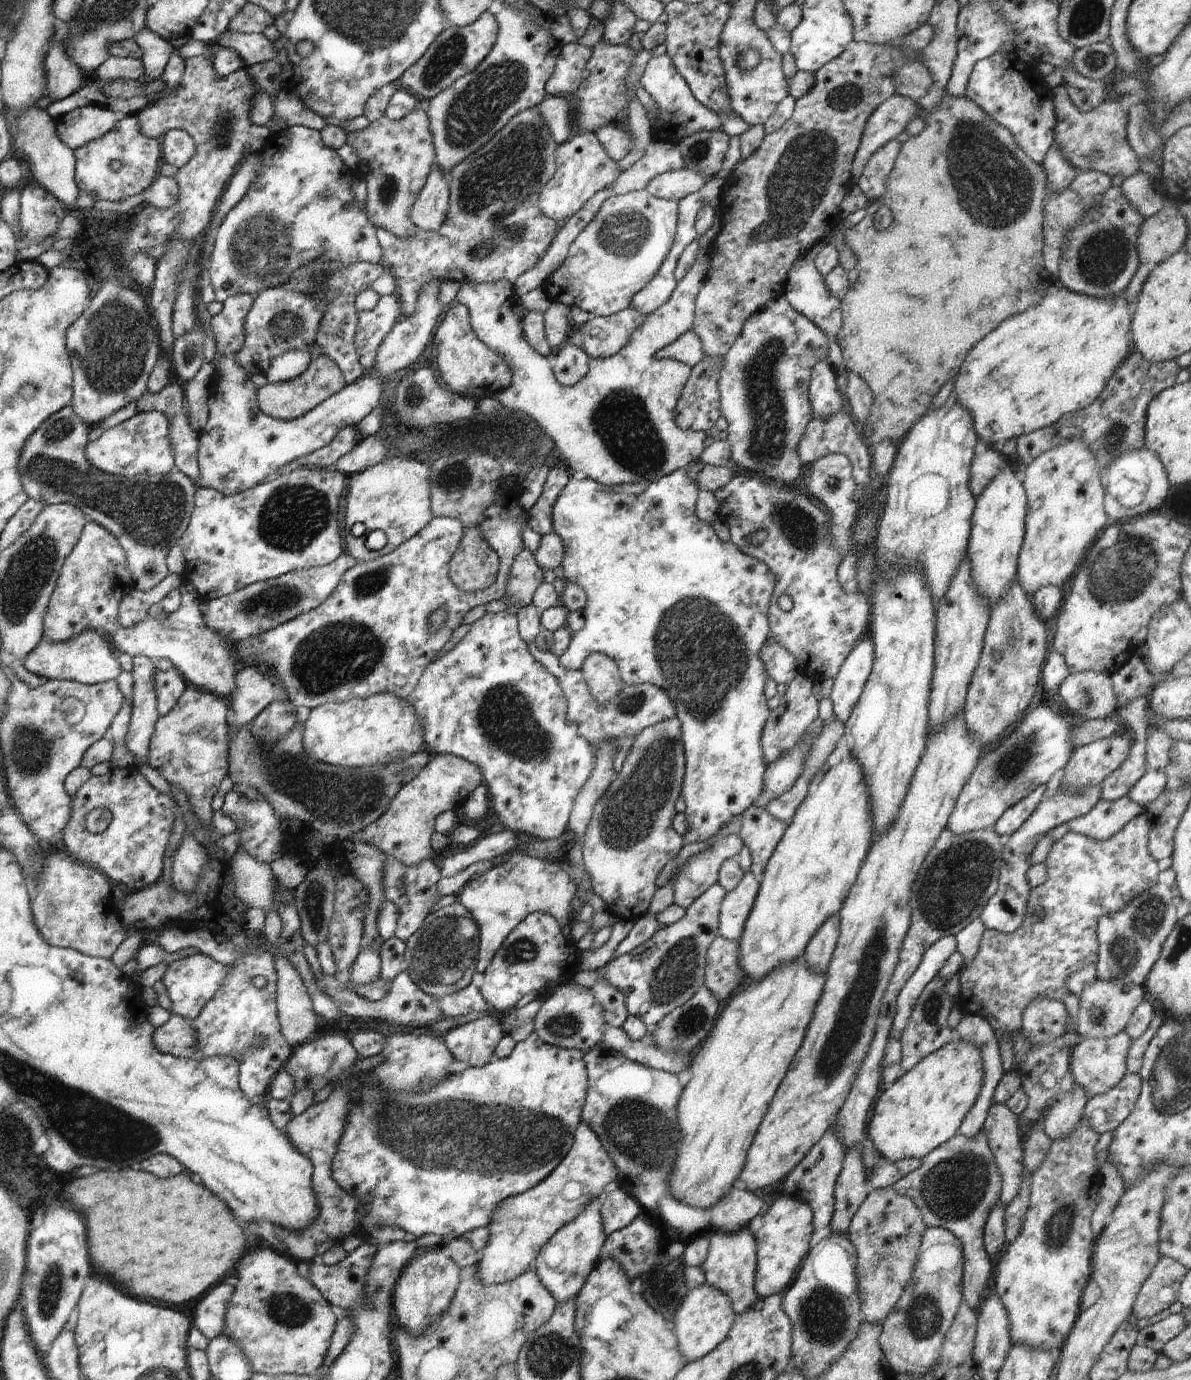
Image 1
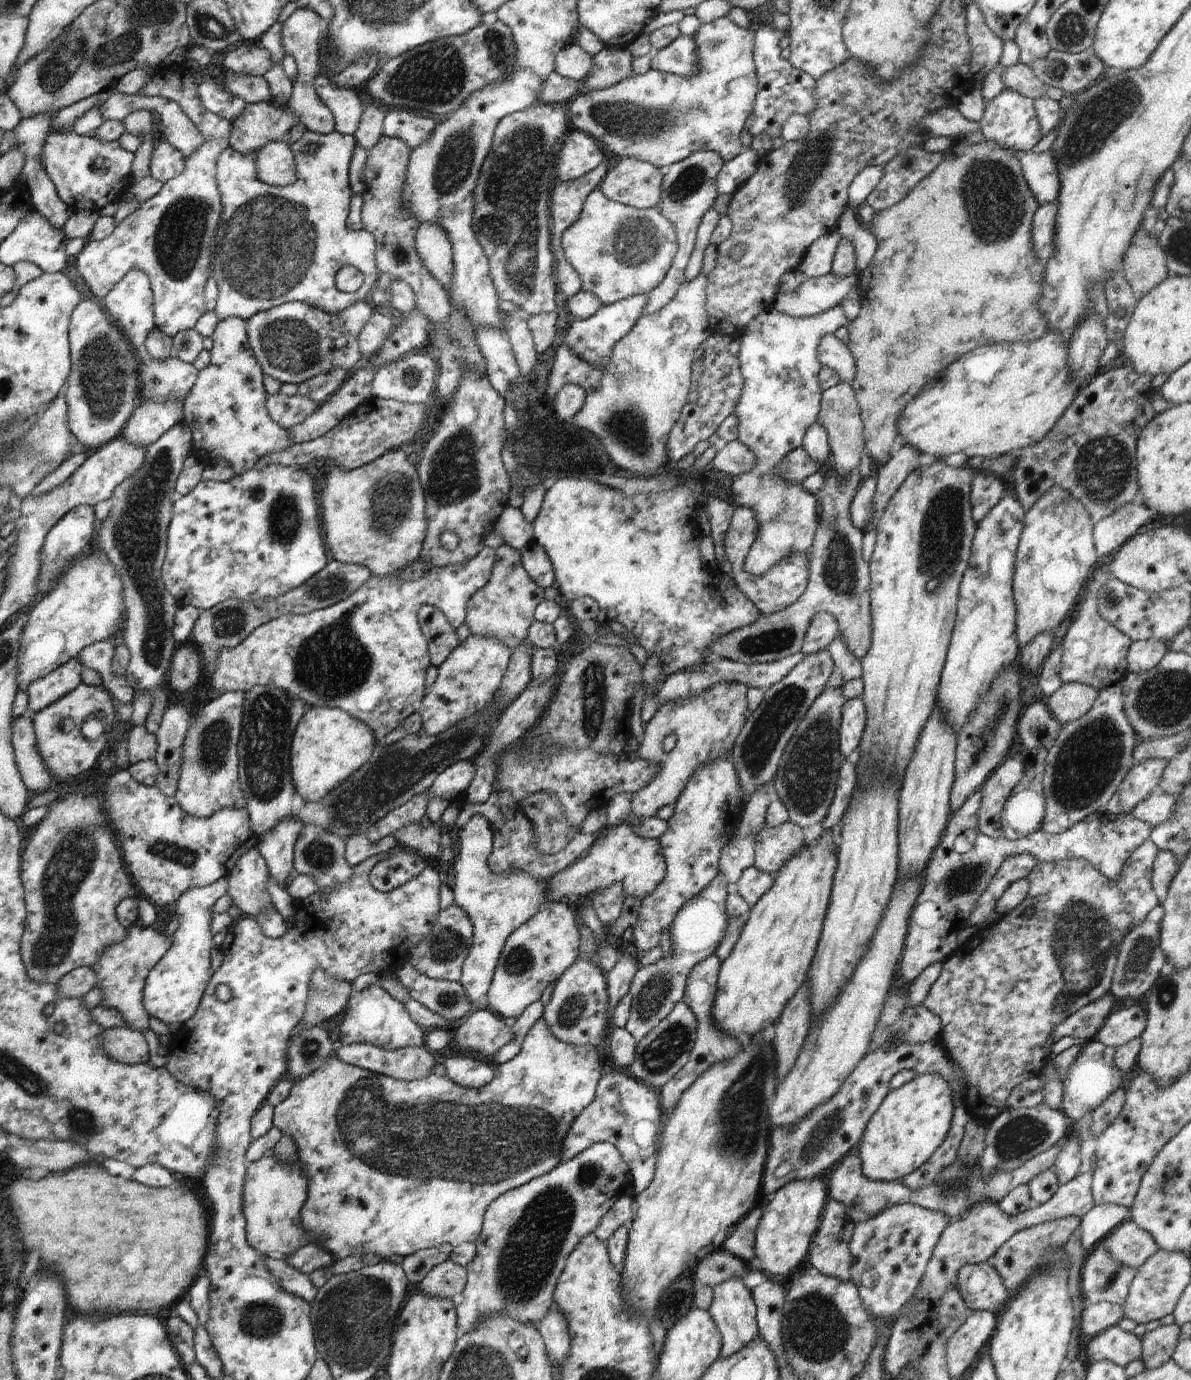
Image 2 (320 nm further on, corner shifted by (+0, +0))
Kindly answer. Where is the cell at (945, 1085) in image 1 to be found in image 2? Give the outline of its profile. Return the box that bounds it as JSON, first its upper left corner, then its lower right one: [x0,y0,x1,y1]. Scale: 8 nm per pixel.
[859,1075,955,1181]

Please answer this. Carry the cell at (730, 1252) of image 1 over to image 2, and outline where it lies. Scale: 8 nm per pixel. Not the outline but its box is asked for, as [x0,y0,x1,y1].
[707,1277,759,1359]

